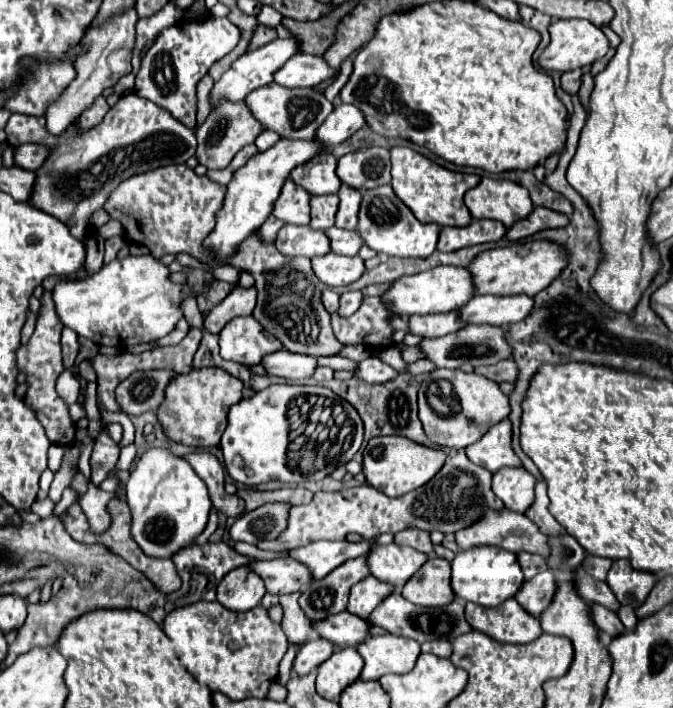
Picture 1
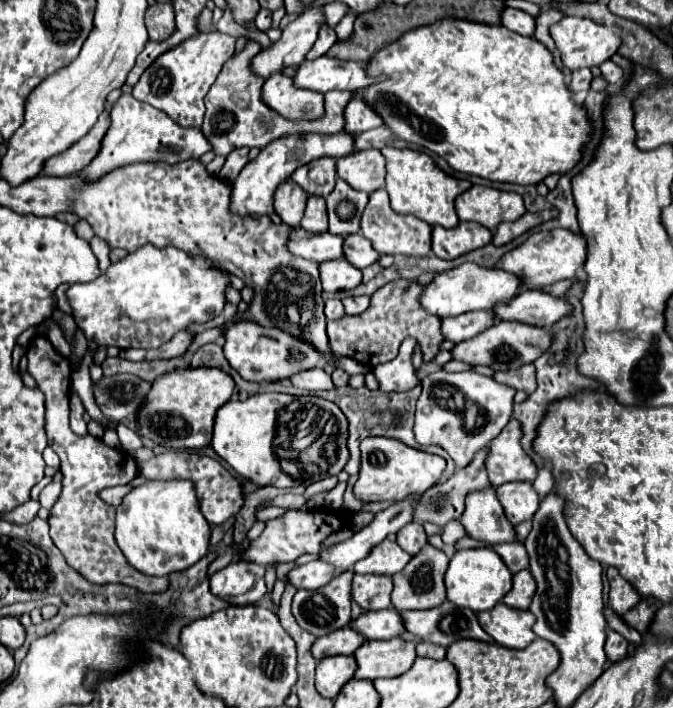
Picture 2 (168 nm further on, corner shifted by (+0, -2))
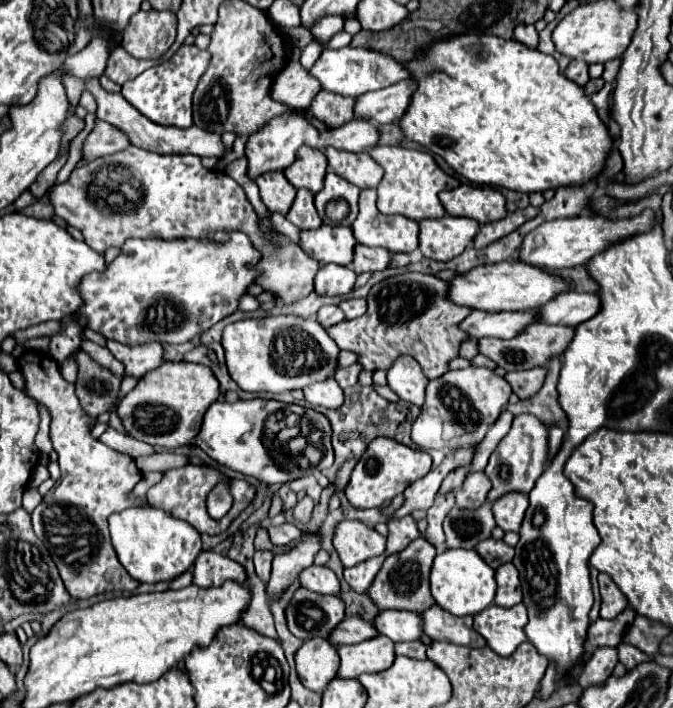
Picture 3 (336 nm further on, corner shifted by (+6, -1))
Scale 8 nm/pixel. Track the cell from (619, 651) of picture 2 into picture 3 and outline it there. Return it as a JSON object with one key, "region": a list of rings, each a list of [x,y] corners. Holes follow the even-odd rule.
{"region":[[[614,647],[596,649],[592,653],[590,661],[584,663],[584,669],[578,677],[578,685],[582,685],[582,689],[594,687],[594,685],[604,685],[606,679],[612,675],[616,663],[618,663],[618,651]]]}

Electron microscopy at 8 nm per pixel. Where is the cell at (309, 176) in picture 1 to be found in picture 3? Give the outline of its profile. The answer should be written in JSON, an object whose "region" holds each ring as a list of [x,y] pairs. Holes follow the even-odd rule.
{"region":[[[302,147],[298,149],[296,161],[284,169],[286,179],[296,187],[296,189],[310,189],[312,193],[318,193],[324,185],[324,175],[326,175],[326,155],[318,149],[312,147]]]}

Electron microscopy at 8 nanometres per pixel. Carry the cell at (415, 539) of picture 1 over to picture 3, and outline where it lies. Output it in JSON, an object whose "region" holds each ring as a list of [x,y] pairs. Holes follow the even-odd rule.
{"region":[[[412,515],[400,517],[400,519],[392,519],[388,523],[388,543],[386,543],[386,551],[388,553],[398,553],[402,549],[406,549],[406,545],[410,541],[414,541],[418,537],[418,527],[416,521],[412,519]]]}

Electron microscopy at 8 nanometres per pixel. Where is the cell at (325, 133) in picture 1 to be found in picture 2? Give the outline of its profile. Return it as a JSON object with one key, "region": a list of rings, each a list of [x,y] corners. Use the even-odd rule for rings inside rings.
{"region":[[[352,98],[344,110],[344,120],[346,120],[346,126],[344,126],[344,132],[356,136],[360,132],[366,132],[366,130],[372,130],[372,128],[378,128],[382,126],[384,122],[378,118],[378,114],[360,98]]]}

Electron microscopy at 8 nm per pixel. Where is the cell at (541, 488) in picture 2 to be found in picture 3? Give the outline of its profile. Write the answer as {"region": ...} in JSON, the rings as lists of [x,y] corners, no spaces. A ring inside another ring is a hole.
{"region":[[[554,423],[554,425],[550,427],[550,457],[548,457],[548,461],[558,453],[560,443],[562,443],[562,437],[564,437],[564,429]]]}

